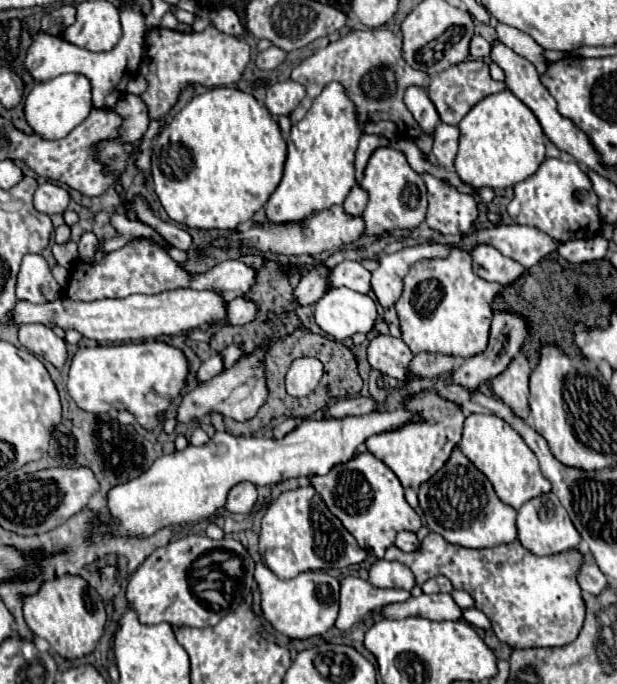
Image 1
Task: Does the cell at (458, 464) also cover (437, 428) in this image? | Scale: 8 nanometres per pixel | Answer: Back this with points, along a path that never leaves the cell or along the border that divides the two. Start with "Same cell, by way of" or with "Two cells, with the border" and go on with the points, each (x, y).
Two cells, with the border (418, 491), (427, 480), (430, 480), (445, 466), (453, 450), (459, 447)

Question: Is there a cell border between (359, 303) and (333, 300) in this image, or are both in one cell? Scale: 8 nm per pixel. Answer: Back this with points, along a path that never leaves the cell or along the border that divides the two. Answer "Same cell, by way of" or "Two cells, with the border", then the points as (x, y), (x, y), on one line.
Same cell, by way of (346, 299)

